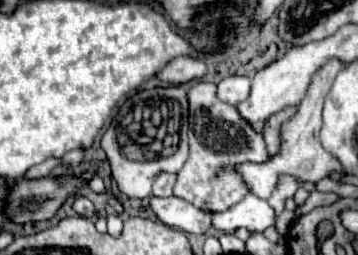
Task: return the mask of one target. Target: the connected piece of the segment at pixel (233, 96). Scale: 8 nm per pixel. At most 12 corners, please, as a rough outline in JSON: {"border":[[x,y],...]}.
{"border":[[229,76],[217,84],[217,96],[227,104],[243,102],[251,78]]}

